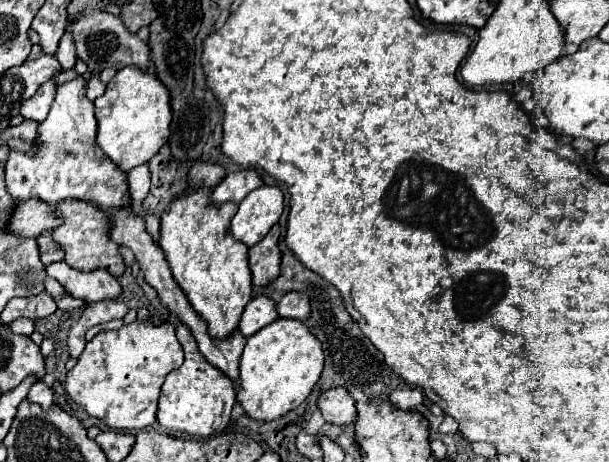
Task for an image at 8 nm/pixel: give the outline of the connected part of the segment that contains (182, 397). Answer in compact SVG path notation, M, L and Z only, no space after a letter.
M185 324L177 326L177 340L183 346L185 362L181 368L173 370L161 386L157 422L165 430L209 438L213 434L223 432L229 424L231 410L235 406L235 386L231 378L227 378L219 368L205 360L205 356L197 350L197 344Z

